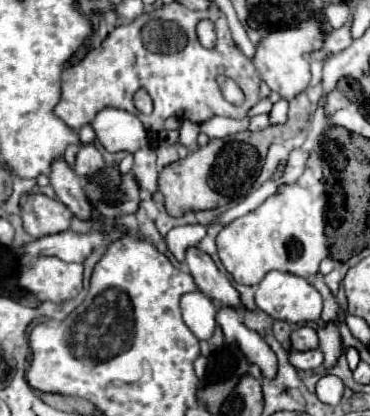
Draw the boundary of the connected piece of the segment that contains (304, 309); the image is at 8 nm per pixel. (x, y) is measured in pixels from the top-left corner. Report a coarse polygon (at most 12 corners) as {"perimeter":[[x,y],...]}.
{"perimeter":[[270,271],[256,305],[272,319],[320,323],[320,293],[306,279]]}

